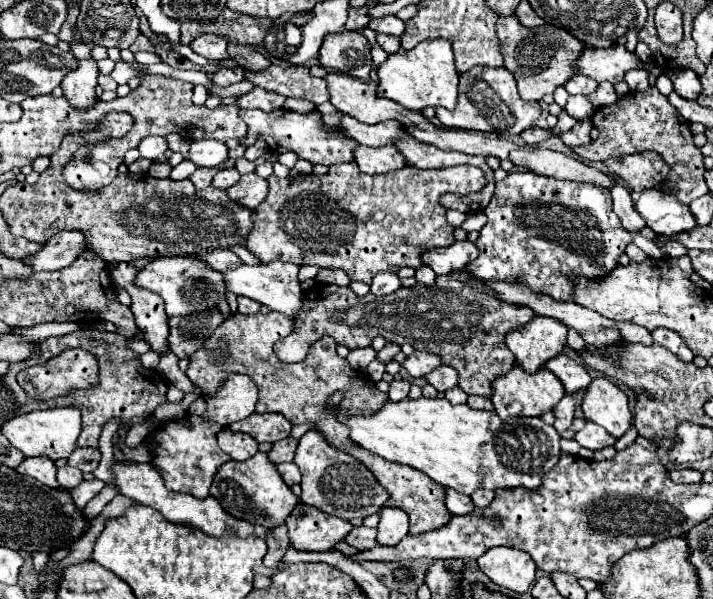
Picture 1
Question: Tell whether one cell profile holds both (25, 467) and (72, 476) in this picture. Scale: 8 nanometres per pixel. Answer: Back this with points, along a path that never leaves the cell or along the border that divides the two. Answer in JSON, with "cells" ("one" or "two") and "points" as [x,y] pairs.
{"cells":"two","points":[[65,490],[65,487],[63,487],[60,484],[60,482],[58,482],[57,471],[59,467],[63,467],[63,465],[67,464]]}

